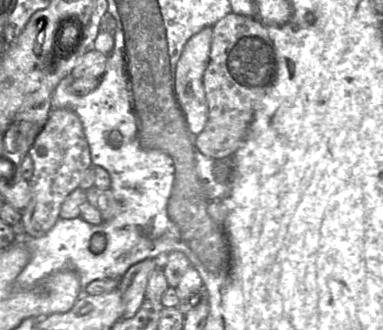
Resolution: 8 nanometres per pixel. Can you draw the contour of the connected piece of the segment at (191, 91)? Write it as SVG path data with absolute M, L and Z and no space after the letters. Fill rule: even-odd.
M205 27L193 35L184 45L176 68L176 94L179 105L184 113L187 126L192 134L203 131L208 120L208 105L206 101L203 76L209 62L213 29Z

